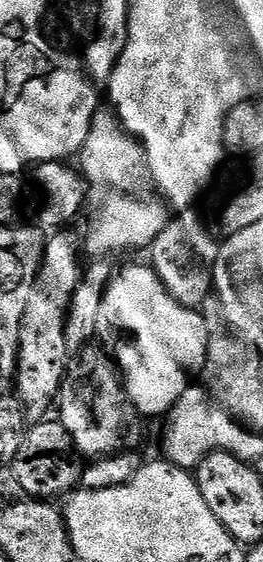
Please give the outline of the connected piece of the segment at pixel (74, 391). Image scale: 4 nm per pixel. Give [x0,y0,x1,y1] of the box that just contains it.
[59,346,142,456]

